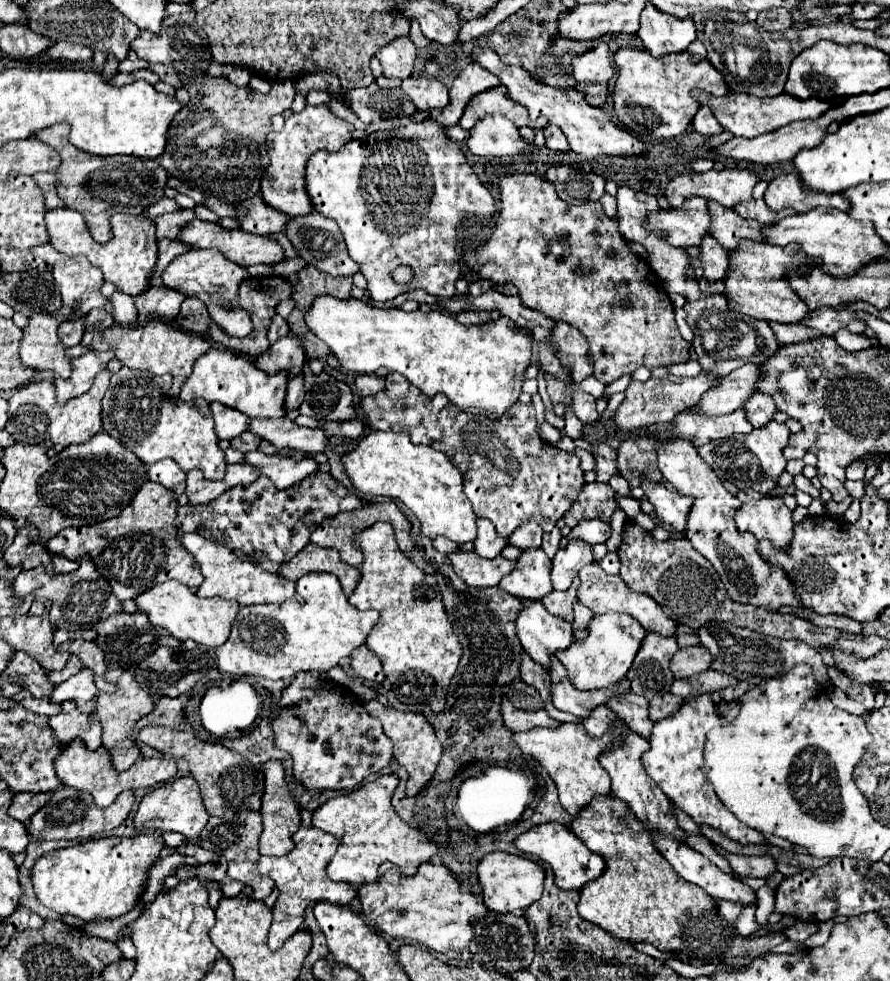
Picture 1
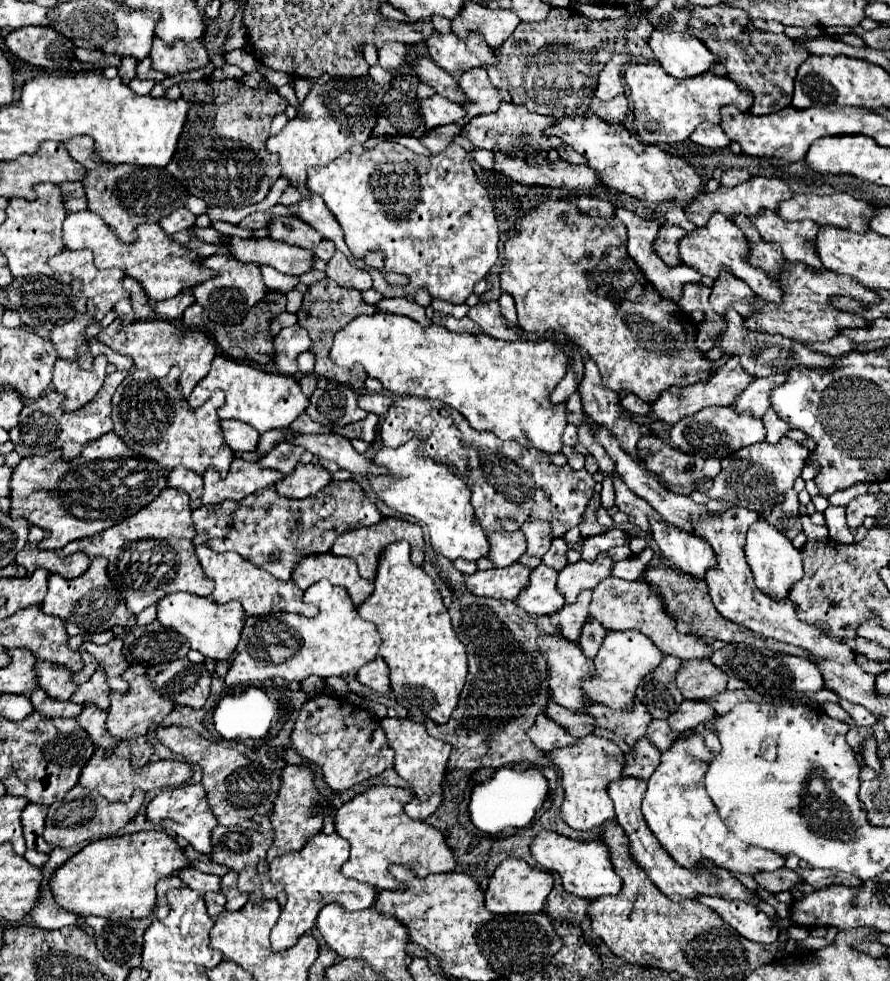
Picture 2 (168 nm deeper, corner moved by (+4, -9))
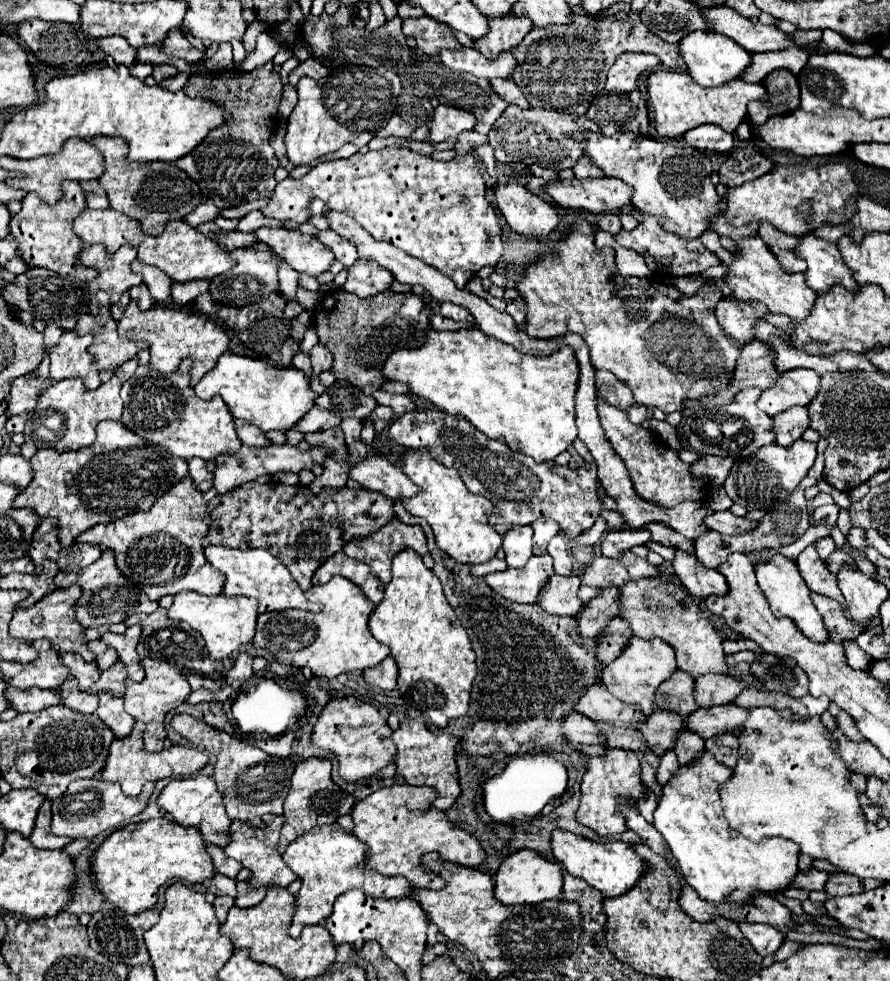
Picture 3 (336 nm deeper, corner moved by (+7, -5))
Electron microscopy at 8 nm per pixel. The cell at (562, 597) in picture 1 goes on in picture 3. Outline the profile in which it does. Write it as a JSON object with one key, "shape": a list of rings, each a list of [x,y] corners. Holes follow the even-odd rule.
{"shape":[[[604,588],[574,616],[578,634],[584,638],[594,638],[602,630],[602,624],[614,616],[618,616],[618,588]]]}

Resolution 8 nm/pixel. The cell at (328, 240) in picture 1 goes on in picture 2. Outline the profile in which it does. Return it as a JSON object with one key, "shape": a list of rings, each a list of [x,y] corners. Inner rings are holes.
{"shape":[[[335,252],[335,256],[327,262],[325,272],[331,280],[341,284],[343,288],[357,288],[357,290],[363,292],[363,290],[369,290],[373,286],[373,280],[371,280],[369,272],[351,266],[349,260],[341,252]]]}

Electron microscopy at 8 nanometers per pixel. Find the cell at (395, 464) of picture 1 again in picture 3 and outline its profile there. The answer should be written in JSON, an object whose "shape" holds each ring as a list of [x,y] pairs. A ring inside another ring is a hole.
{"shape":[[[424,448],[406,450],[404,454],[400,454],[398,460],[402,462],[402,472],[416,486],[422,488],[420,494],[412,498],[402,498],[402,504],[410,514],[424,518],[430,524],[436,536],[438,548],[462,564],[480,564],[490,560],[502,544],[502,536],[494,532],[494,528],[490,528],[488,524],[488,514],[492,510],[490,500],[486,500],[484,496],[472,494],[462,482],[462,478],[458,476],[458,470],[446,468],[440,462],[432,460],[428,450]]]}

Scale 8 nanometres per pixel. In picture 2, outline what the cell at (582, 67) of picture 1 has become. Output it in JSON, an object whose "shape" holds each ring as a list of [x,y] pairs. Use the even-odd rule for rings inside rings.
{"shape":[[[615,56],[613,60],[609,60],[599,76],[599,86],[595,90],[595,96],[599,100],[613,100],[615,96],[625,94],[625,86],[623,86],[623,68],[633,62],[633,56]]]}

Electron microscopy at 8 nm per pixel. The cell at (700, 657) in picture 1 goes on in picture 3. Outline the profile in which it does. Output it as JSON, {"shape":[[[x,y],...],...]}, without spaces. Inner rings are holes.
{"shape":[[[704,674],[694,678],[694,698],[698,706],[710,708],[714,704],[732,702],[746,686],[728,674]]]}

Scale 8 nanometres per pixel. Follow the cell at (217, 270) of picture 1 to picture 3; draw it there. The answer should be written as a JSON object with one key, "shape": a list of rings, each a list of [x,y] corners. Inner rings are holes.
{"shape":[[[238,248],[232,250],[230,256],[236,260],[236,266],[232,270],[228,270],[222,276],[216,276],[214,280],[210,280],[210,296],[216,304],[220,306],[234,306],[234,308],[242,308],[242,306],[250,306],[260,302],[262,298],[266,298],[268,294],[278,290],[278,278],[276,278],[276,270],[278,270],[278,262],[280,258],[276,254],[270,252],[254,252],[248,248]]]}

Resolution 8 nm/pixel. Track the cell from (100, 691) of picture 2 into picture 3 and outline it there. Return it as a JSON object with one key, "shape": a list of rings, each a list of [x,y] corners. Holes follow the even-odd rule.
{"shape":[[[116,662],[114,666],[110,666],[108,670],[102,672],[100,680],[94,682],[94,684],[88,688],[88,692],[90,692],[90,694],[98,694],[98,692],[104,690],[104,692],[112,694],[114,698],[116,698],[116,696],[120,698],[122,692],[124,692],[124,682],[126,682],[126,670],[124,670],[124,664]]]}

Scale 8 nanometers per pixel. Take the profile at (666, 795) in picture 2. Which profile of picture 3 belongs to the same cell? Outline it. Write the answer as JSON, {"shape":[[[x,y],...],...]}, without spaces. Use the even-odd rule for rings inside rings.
{"shape":[[[706,748],[698,754],[698,758],[692,764],[680,766],[678,772],[668,780],[668,784],[662,788],[662,796],[658,800],[658,806],[654,810],[654,828],[664,836],[668,842],[672,854],[676,856],[680,870],[686,878],[686,882],[706,900],[718,902],[718,900],[730,900],[730,902],[746,902],[752,898],[756,890],[760,892],[774,892],[784,890],[792,882],[792,878],[798,872],[798,846],[790,844],[790,840],[762,840],[762,842],[750,842],[740,834],[734,834],[722,816],[720,796],[718,788],[724,780],[730,778],[730,768],[724,766],[710,754]]]}

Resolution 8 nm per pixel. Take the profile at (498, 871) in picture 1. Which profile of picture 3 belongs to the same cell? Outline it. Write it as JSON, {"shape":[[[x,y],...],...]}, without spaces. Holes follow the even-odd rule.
{"shape":[[[518,850],[502,860],[494,876],[494,896],[502,904],[540,904],[562,894],[562,870],[556,862],[548,862],[534,850]]]}

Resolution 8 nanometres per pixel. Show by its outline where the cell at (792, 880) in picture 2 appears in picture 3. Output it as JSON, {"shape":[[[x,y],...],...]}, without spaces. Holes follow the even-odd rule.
{"shape":[[[806,870],[806,872],[798,872],[792,880],[794,888],[804,888],[804,890],[822,890],[824,884],[828,880],[828,872],[820,872],[820,870]]]}

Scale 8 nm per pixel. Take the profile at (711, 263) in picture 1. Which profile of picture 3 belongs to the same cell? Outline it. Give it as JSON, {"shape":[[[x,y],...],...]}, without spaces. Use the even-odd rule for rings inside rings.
{"shape":[[[732,296],[722,298],[716,304],[716,318],[724,332],[738,344],[748,344],[754,340],[752,324],[766,314],[766,306],[758,302],[734,300]]]}

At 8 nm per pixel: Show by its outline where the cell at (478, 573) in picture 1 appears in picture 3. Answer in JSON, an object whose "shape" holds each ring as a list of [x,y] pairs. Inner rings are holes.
{"shape":[[[544,554],[544,556],[532,556],[522,568],[508,568],[502,572],[492,572],[492,574],[486,574],[482,580],[496,594],[512,602],[534,604],[542,584],[546,584],[550,574],[554,574],[552,558]]]}

